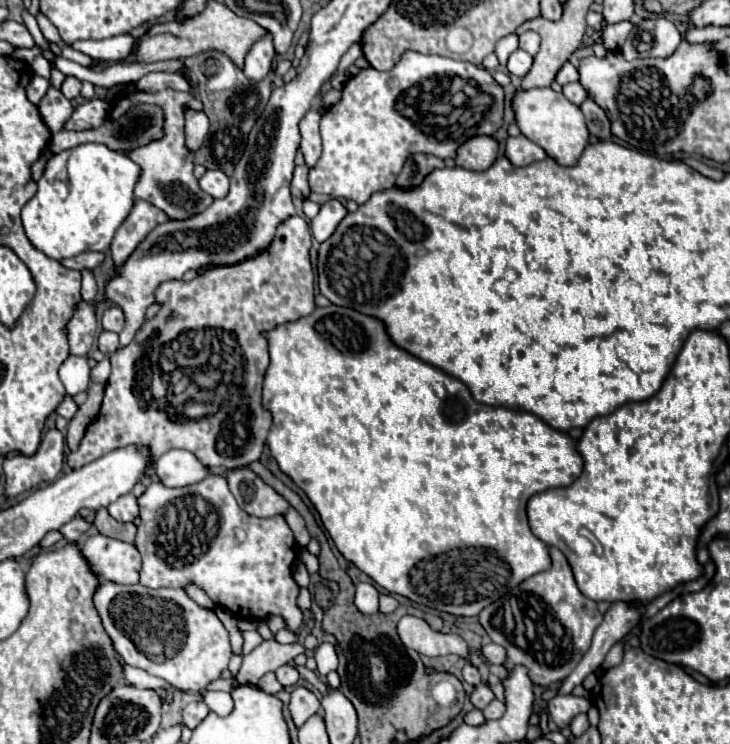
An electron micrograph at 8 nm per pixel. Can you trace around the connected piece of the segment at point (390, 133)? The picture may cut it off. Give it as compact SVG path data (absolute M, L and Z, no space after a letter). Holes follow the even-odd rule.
M407 50L387 72L379 72L371 66L361 70L343 88L343 98L335 106L327 108L321 120L323 152L317 164L309 170L309 186L317 194L355 200L357 204L363 204L373 192L391 188L395 184L403 162L411 154L425 152L437 158L453 158L459 144L475 134L495 134L495 130L501 126L501 120L503 88L493 80L489 70L439 54L425 56ZM429 104L441 104L445 112L425 110L425 106Z

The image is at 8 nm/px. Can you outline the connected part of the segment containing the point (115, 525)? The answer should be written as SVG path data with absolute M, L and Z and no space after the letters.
M107 508L97 510L95 526L101 534L105 534L109 538L115 538L115 540L123 540L123 542L133 542L135 532L137 532L135 524L123 524L123 522L117 522L115 518L111 518Z

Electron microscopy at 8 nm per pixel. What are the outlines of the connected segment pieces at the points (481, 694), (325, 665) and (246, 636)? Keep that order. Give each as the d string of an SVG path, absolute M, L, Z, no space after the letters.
M479 684L479 686L475 686L475 690L473 690L473 694L471 694L469 698L471 698L471 702L473 702L475 708L483 710L495 696L493 696L493 692L489 690L487 684Z
M323 642L315 650L315 660L317 660L317 672L321 676L327 676L331 670L337 670L337 652L335 646L329 642Z
M249 630L249 632L241 632L243 634L243 654L249 654L255 646L259 646L263 642L263 638L259 636L257 630Z

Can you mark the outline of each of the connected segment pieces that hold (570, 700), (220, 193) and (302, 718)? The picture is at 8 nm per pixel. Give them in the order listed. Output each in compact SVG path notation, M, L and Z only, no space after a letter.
M555 694L547 702L549 716L553 718L553 722L559 728L569 726L573 716L579 714L579 712L587 712L589 706L591 706L591 702L585 696L573 696L573 694Z
M207 170L199 178L199 188L203 192L211 194L213 198L223 198L229 190L229 178L221 170Z
M295 688L291 692L291 702L289 702L289 712L291 720L297 728L301 728L311 716L315 716L321 710L319 698L307 690L307 688Z

